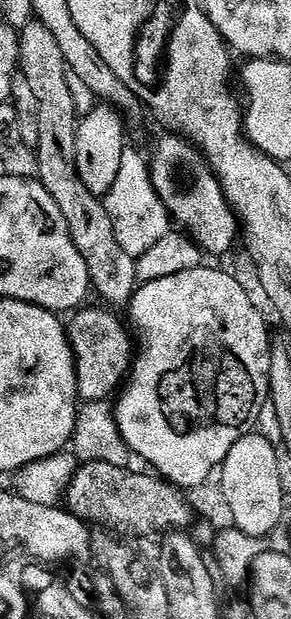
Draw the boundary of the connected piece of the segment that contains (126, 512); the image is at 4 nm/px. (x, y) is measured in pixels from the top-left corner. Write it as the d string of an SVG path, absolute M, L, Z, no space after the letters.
M98 461L81 463L64 497L69 513L126 540L161 535L169 530L184 530L193 525L196 513L179 487L159 475L133 470Z

